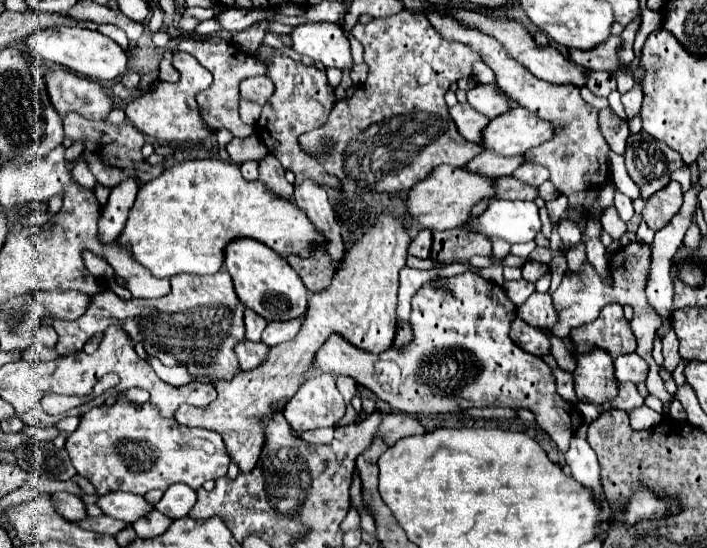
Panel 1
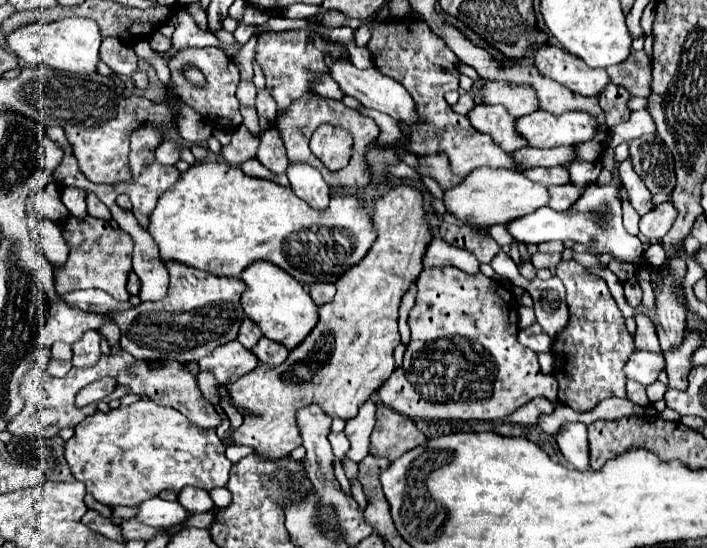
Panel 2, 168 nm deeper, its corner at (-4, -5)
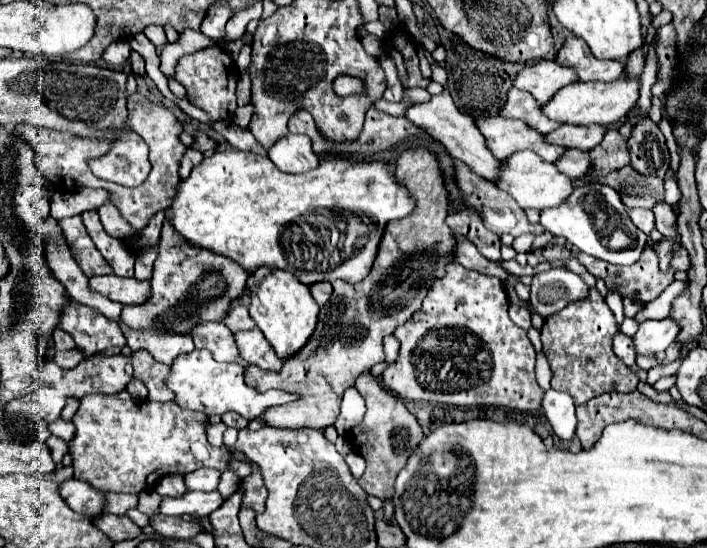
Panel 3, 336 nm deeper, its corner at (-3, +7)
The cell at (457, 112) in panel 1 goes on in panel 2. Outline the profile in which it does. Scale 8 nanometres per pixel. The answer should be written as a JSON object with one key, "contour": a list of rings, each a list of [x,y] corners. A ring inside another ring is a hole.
{"contour":[[[475,106],[467,114],[477,132],[485,132],[495,144],[501,144],[505,152],[513,152],[525,146],[525,140],[515,132],[515,118],[503,106]]]}

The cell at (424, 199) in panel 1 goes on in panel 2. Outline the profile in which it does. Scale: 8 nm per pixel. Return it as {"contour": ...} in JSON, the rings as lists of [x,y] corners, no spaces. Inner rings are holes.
{"contour":[[[477,168],[477,172],[469,172],[469,176],[465,176],[457,186],[445,190],[443,194],[445,210],[459,222],[473,228],[507,224],[545,206],[547,200],[549,194],[545,186],[533,184],[521,172],[513,172],[507,168]]]}

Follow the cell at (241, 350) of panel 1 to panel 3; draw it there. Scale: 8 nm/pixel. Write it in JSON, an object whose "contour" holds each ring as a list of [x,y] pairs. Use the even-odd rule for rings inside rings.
{"contour":[[[222,322],[196,324],[196,332],[192,332],[192,340],[196,348],[210,350],[214,354],[214,360],[240,362],[232,332]]]}

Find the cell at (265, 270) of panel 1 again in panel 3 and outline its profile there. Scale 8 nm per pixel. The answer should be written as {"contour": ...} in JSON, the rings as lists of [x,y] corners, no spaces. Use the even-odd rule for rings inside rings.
{"contour":[[[262,266],[250,274],[248,290],[250,290],[250,316],[262,330],[264,338],[274,348],[276,356],[280,360],[294,356],[308,342],[318,324],[318,304],[314,302],[308,286],[300,284],[290,272]]]}

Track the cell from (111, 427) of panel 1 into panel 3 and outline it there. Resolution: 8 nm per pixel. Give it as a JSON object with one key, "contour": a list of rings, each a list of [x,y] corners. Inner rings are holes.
{"contour":[[[92,394],[80,398],[80,408],[72,422],[76,424],[76,436],[70,442],[74,478],[88,482],[102,492],[140,494],[142,490],[152,488],[166,474],[188,474],[200,466],[226,470],[228,466],[228,448],[214,448],[206,440],[204,426],[208,418],[200,412],[186,412],[176,402],[162,404],[150,400],[120,400],[116,394]]]}

